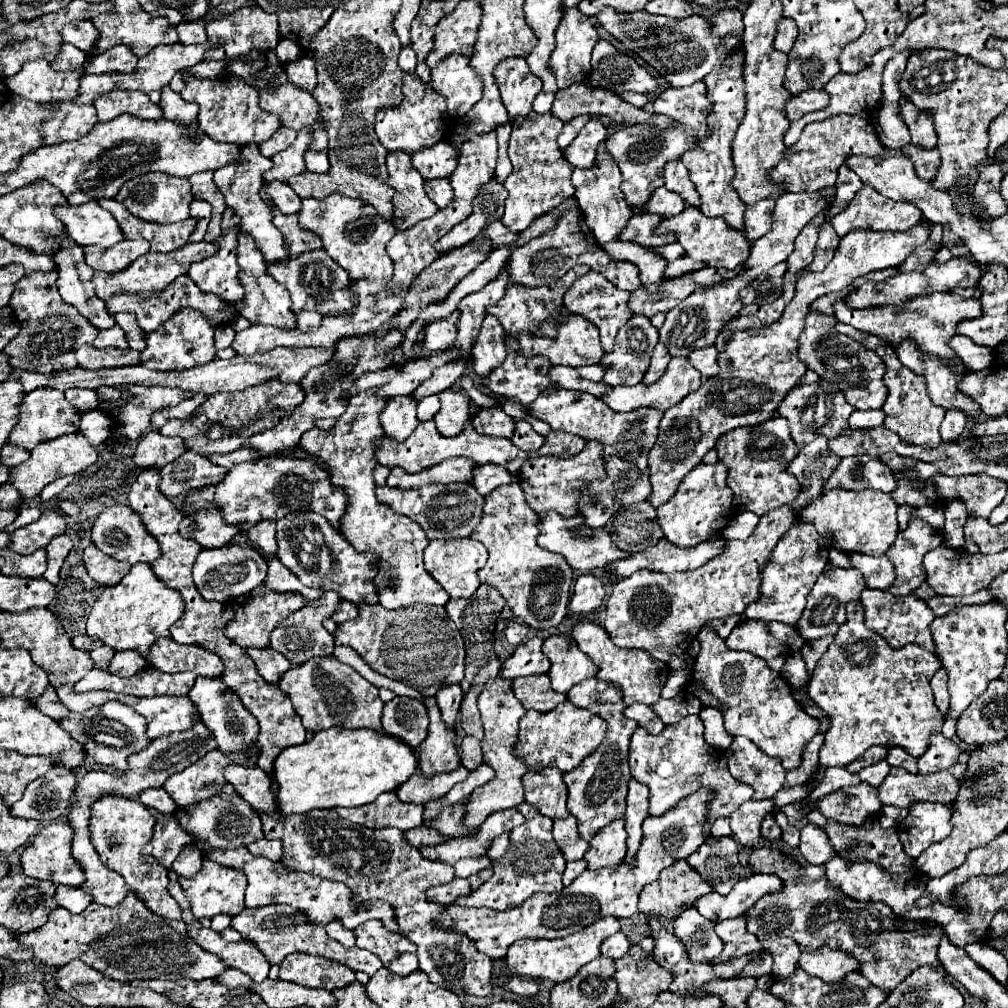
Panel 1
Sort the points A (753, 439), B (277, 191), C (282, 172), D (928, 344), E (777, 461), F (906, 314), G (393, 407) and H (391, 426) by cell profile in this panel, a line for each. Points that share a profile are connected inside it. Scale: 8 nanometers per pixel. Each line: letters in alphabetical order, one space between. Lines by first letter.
A E
B
C
D F
G H

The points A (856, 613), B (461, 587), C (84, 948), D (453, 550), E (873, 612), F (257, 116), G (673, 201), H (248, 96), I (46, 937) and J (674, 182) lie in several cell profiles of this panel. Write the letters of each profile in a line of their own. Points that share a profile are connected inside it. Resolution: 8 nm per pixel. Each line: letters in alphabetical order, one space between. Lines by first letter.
A
B D
C I
E
F H
G
J

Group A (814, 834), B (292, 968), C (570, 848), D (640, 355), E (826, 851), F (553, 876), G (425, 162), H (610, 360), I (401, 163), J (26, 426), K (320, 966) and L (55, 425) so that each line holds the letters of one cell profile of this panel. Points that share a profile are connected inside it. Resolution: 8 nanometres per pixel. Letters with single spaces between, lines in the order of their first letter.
A E
B K
C
D H
F
G
I
J L

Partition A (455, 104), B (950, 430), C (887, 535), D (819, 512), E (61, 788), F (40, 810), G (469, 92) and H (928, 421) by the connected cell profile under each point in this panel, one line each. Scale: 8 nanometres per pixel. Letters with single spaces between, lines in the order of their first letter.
A G
B
C D
E F
H

